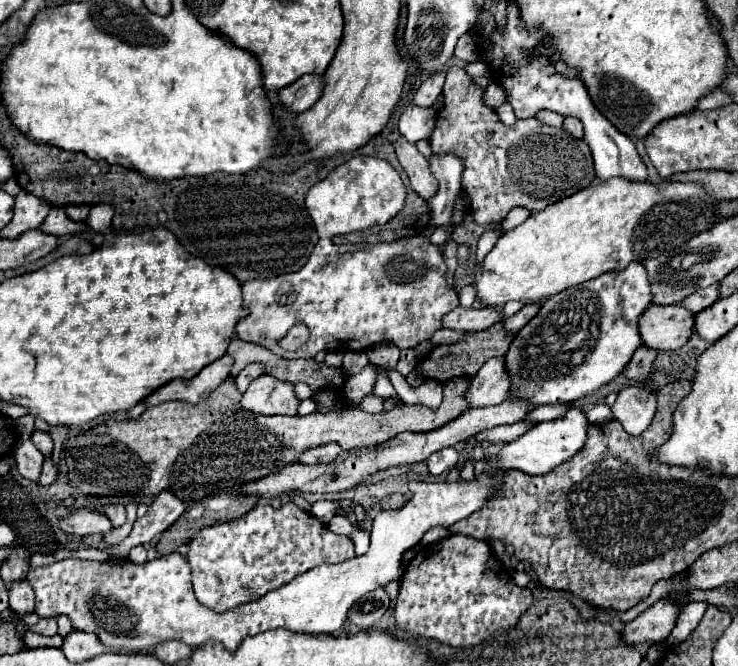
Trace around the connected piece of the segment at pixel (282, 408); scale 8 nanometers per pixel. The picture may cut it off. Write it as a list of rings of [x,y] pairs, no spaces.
[[[261,374],[259,378],[255,378],[241,398],[241,406],[245,410],[267,416],[295,416],[299,404],[301,402],[295,394],[295,386],[269,374]]]

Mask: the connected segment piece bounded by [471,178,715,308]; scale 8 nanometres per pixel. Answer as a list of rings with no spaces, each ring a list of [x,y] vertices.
[[[625,178],[593,182],[589,188],[531,214],[517,228],[501,234],[495,248],[483,258],[483,262],[475,264],[471,274],[471,286],[477,292],[477,302],[489,308],[501,308],[511,300],[537,304],[543,298],[559,294],[569,286],[577,286],[611,270],[623,270],[629,262],[643,262],[647,258],[671,254],[675,248],[681,248],[691,240],[691,228],[695,236],[713,224],[715,204],[709,200],[711,198],[703,194],[701,186],[693,182],[651,184],[629,182]]]

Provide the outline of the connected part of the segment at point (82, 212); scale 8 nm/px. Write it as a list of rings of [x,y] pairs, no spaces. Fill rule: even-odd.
[[[71,204],[69,208],[63,208],[63,210],[65,210],[65,214],[67,214],[69,220],[73,220],[73,222],[85,222],[87,216],[89,216],[91,206],[89,206],[89,208],[81,208],[81,206],[77,206],[77,204]]]

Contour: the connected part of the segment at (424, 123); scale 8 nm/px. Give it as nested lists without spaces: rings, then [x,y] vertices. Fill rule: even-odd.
[[[411,104],[399,118],[399,132],[411,142],[429,138],[435,128],[435,118],[437,112],[433,108],[419,108]]]

